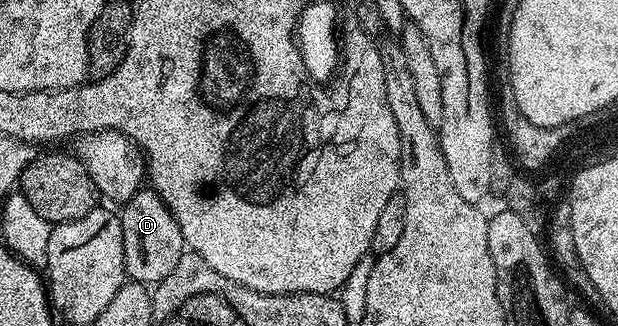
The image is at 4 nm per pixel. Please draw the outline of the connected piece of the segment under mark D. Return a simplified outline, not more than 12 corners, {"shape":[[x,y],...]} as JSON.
{"shape":[[156,190],[122,207],[123,269],[158,284],[185,252]]}

